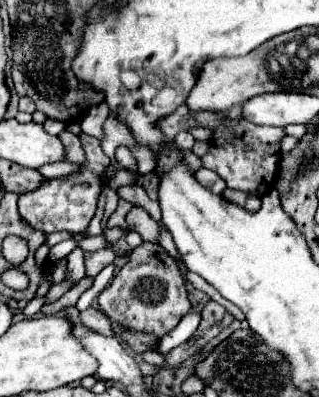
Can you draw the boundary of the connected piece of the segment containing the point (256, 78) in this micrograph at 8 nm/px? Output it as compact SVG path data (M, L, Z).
M302 29L294 31L294 33L278 35L270 41L266 41L266 45L260 45L258 49L254 49L254 53L248 53L246 57L220 57L220 59L212 59L212 61L204 63L202 73L198 75L198 83L194 85L194 89L192 89L192 93L186 101L188 109L192 113L198 113L198 111L228 111L230 107L240 105L242 101L248 101L250 97L276 91L276 83L272 81L272 77L268 75L268 69L266 69L266 55L274 47L296 39L298 33L302 33Z

